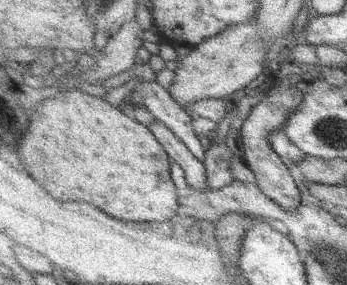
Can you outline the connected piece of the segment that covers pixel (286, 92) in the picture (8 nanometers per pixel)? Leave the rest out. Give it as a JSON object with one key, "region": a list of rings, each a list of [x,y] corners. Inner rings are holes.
{"region":[[[290,84],[269,88],[269,94],[260,103],[255,104],[251,114],[244,121],[241,131],[243,148],[248,165],[256,172],[259,186],[272,201],[282,205],[284,210],[294,211],[302,205],[302,191],[290,171],[290,167],[272,145],[271,135],[287,127],[293,111],[297,111],[305,98],[306,84]]]}

